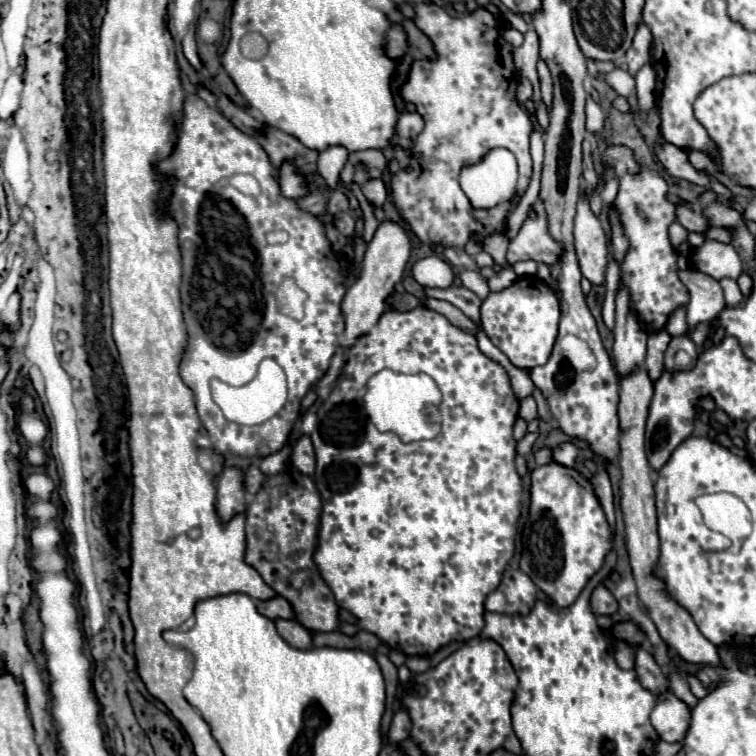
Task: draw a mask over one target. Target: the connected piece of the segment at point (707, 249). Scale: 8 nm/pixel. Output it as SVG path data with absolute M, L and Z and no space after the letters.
M704 241L700 247L690 251L688 261L692 261L694 271L700 271L704 275L710 275L712 279L720 281L724 277L738 279L744 267L740 261L740 255L732 249L730 243L722 241Z

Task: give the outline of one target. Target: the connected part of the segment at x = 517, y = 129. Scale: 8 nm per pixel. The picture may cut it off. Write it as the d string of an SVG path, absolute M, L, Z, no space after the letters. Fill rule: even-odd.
M420 3L414 5L414 23L416 27L432 41L434 45L434 59L422 59L412 61L408 79L400 87L402 101L410 101L416 105L416 111L420 107L420 115L424 119L424 129L412 139L410 147L410 165L408 169L392 175L392 199L394 205L404 221L408 221L412 233L426 245L444 245L444 247L464 247L470 239L476 239L482 243L488 235L506 231L506 219L510 209L520 201L524 191L528 189L530 177L532 177L532 159L530 159L530 135L534 131L534 123L530 115L522 109L522 105L516 99L516 85L518 85L518 71L514 67L512 59L512 45L502 37L500 27L496 23L496 17L484 9L478 7L462 17L450 15L444 7L436 3ZM496 147L504 147L512 151L518 159L518 187L510 201L504 201L498 207L492 209L474 209L470 205L470 199L460 189L458 177L464 165L474 165L482 161L482 157Z

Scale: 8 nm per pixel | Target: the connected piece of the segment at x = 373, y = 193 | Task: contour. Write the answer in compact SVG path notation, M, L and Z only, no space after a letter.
M370 179L370 181L366 181L366 183L362 185L362 193L364 193L364 197L366 197L374 207L382 207L382 203L384 203L386 197L388 197L382 179Z

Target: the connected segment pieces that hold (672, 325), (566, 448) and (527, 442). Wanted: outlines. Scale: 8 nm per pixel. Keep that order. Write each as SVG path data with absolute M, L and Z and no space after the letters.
M680 307L678 311L672 313L672 317L670 317L668 325L666 325L666 331L670 335L682 335L682 333L686 333L686 309L684 307Z
M567 442L553 450L553 459L566 467L573 467L580 449L572 442Z
M528 433L528 435L524 435L524 437L518 441L518 445L516 445L518 455L528 455L528 453L532 451L532 445L534 445L536 437L538 437L536 433Z

